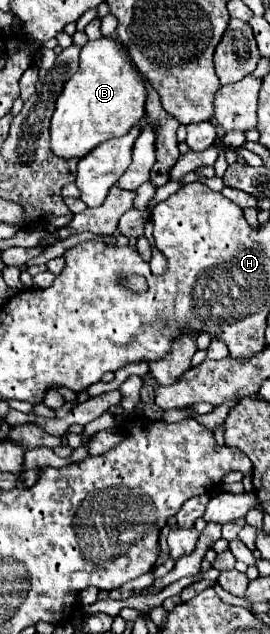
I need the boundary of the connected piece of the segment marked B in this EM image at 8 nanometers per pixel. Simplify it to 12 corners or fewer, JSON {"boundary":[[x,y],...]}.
{"boundary":[[109,37],[81,49],[51,151],[83,159],[145,115],[145,79]]}

